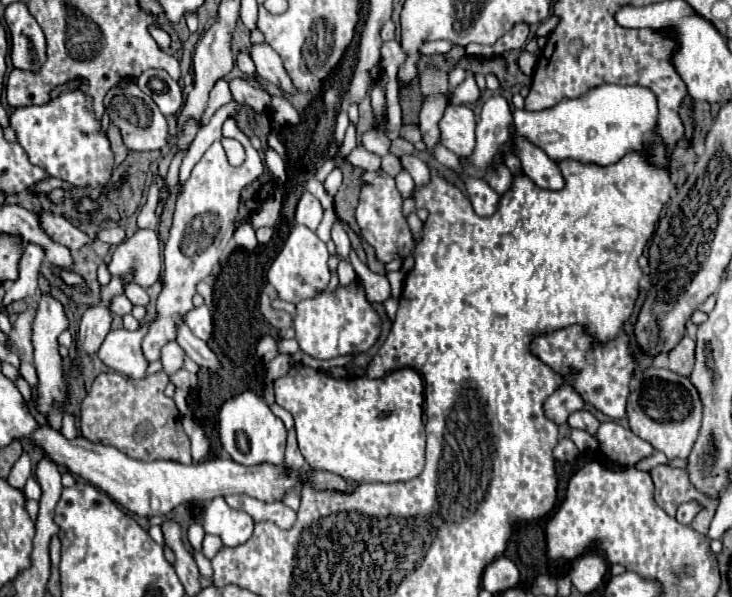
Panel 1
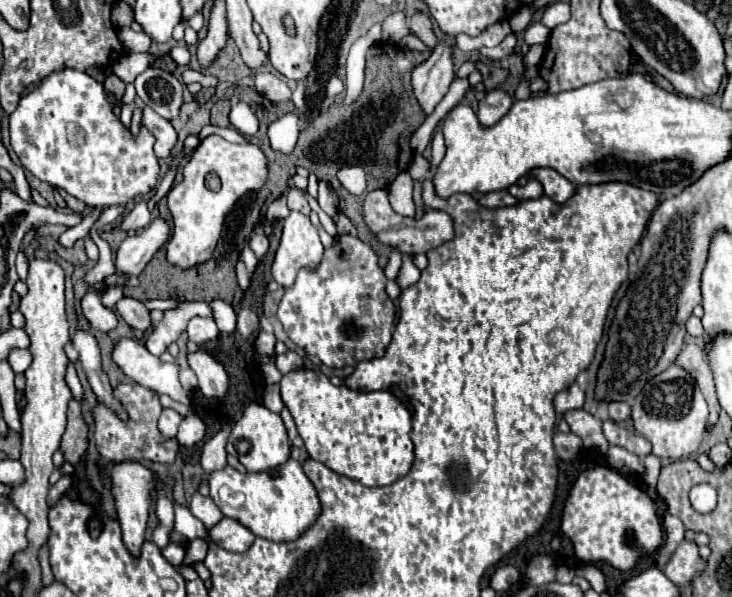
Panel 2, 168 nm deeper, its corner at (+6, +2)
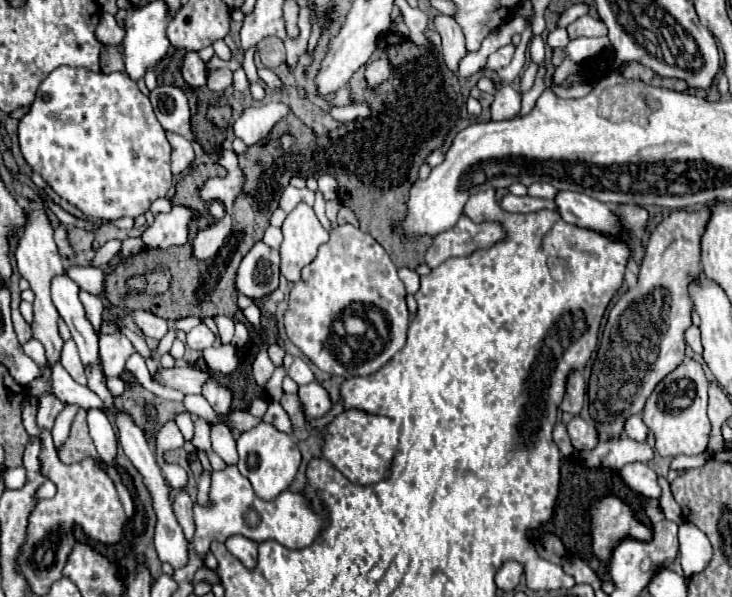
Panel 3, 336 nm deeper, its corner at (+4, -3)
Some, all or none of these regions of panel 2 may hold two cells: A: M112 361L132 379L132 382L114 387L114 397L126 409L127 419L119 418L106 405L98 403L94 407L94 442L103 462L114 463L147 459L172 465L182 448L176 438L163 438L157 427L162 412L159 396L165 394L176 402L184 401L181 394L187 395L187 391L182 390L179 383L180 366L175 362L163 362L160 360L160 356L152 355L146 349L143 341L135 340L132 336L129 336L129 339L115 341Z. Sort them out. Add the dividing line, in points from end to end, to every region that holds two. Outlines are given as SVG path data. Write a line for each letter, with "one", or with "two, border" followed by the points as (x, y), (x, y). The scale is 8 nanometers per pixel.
A: two, border (132, 382), (135, 381), (147, 388), (151, 388), (159, 395)

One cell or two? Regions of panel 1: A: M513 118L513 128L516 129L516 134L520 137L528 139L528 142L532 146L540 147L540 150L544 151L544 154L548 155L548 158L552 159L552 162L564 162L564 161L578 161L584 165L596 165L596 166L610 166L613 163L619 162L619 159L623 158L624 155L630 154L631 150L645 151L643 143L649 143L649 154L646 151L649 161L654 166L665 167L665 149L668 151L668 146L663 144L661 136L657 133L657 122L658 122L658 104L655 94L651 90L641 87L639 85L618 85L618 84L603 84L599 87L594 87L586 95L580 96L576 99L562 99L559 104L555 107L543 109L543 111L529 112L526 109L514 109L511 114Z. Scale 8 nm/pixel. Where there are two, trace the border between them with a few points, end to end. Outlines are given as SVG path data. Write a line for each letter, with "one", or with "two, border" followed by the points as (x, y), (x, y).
A: one

